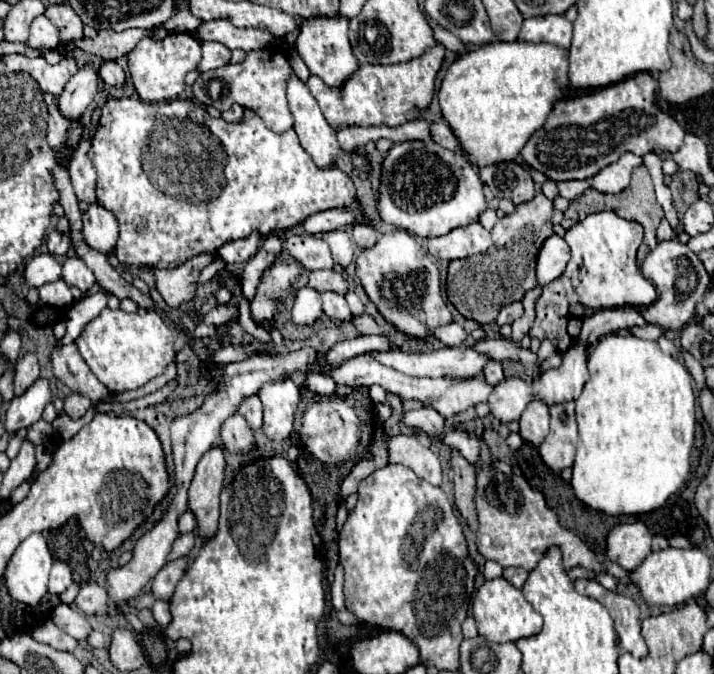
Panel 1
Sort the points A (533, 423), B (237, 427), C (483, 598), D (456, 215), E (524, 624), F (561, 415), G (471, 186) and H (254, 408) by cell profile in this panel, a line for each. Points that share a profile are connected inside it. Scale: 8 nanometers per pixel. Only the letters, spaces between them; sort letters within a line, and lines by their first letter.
A
B
C E
D G
F
H

